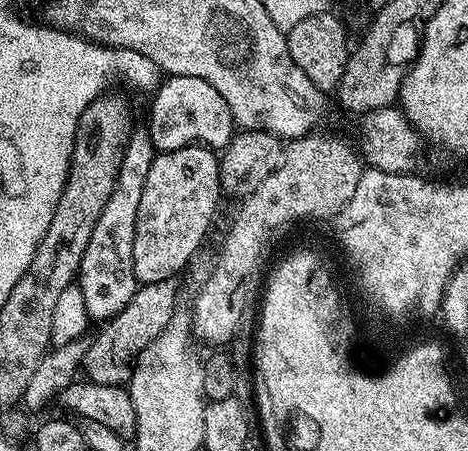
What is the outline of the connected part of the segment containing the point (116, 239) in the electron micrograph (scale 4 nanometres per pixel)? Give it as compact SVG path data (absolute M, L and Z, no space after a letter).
M132 129L119 169L119 179L115 181L109 204L105 204L97 220L97 228L93 228L93 236L89 236L89 248L85 248L79 265L77 285L84 296L87 315L91 320L111 318L121 312L121 308L125 308L125 304L129 304L129 300L133 300L135 295L137 279L133 272L133 232L137 228L137 208L141 204L141 192L145 192L145 176L149 176L149 168L156 153L146 129Z

